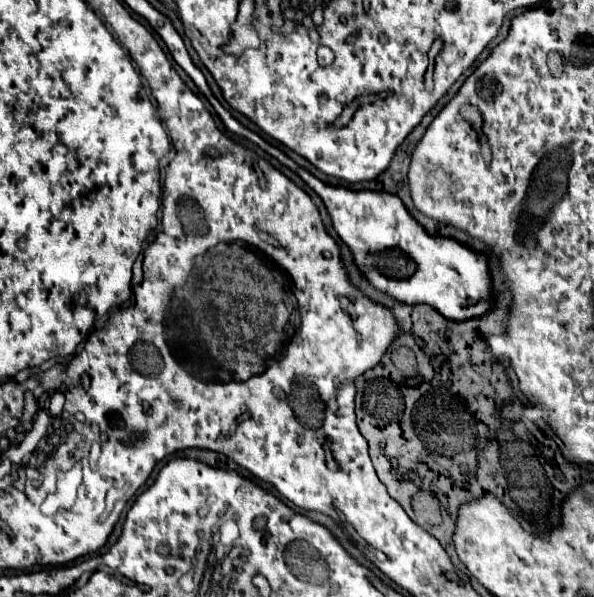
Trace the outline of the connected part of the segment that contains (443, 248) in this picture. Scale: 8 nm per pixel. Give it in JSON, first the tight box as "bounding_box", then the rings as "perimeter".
{"bounding_box":[295,166,491,320],"perimeter":[[[295,166],[295,172],[321,200],[325,198],[335,232],[347,244],[371,286],[403,304],[429,304],[449,320],[467,320],[489,310],[491,280],[483,254],[475,254],[455,240],[427,236],[393,194],[327,186],[299,166]]]}

